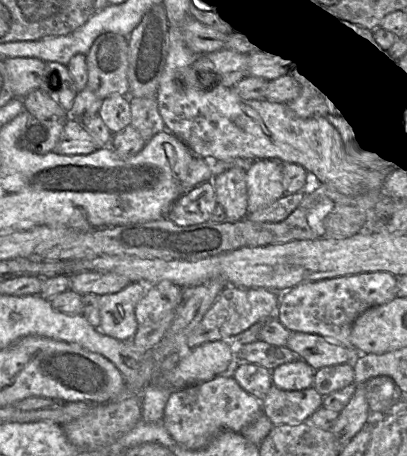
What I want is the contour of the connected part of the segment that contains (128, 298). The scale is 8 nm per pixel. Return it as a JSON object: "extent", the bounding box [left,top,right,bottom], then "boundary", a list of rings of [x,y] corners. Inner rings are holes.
{"extent":[99,282,148,341],"boundary":[[[134,282],[117,293],[99,296],[101,332],[120,341],[131,341],[139,327],[135,308],[147,289],[148,285]]]}

